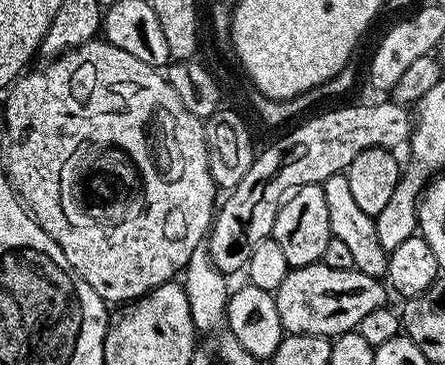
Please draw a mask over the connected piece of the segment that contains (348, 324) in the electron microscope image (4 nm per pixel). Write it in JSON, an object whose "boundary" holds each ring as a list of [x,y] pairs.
{"boundary":[[[323,261],[305,267],[293,267],[286,281],[275,291],[278,317],[290,335],[326,335],[335,337],[354,331],[366,313],[385,306],[390,291],[381,280],[355,269],[330,269]]]}

